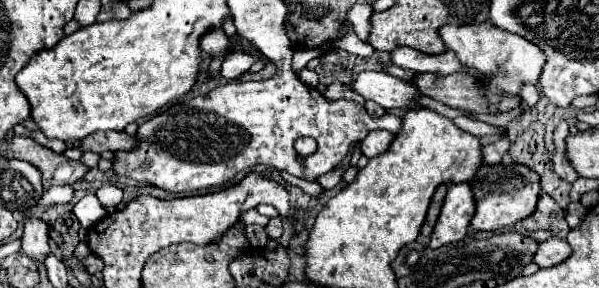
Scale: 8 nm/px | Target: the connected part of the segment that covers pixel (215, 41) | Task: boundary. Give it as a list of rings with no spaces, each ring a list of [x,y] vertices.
[[[212,30],[212,32],[208,32],[208,34],[202,38],[202,50],[212,56],[210,76],[218,76],[220,64],[222,64],[224,56],[232,50],[228,36],[226,36],[222,30]]]

